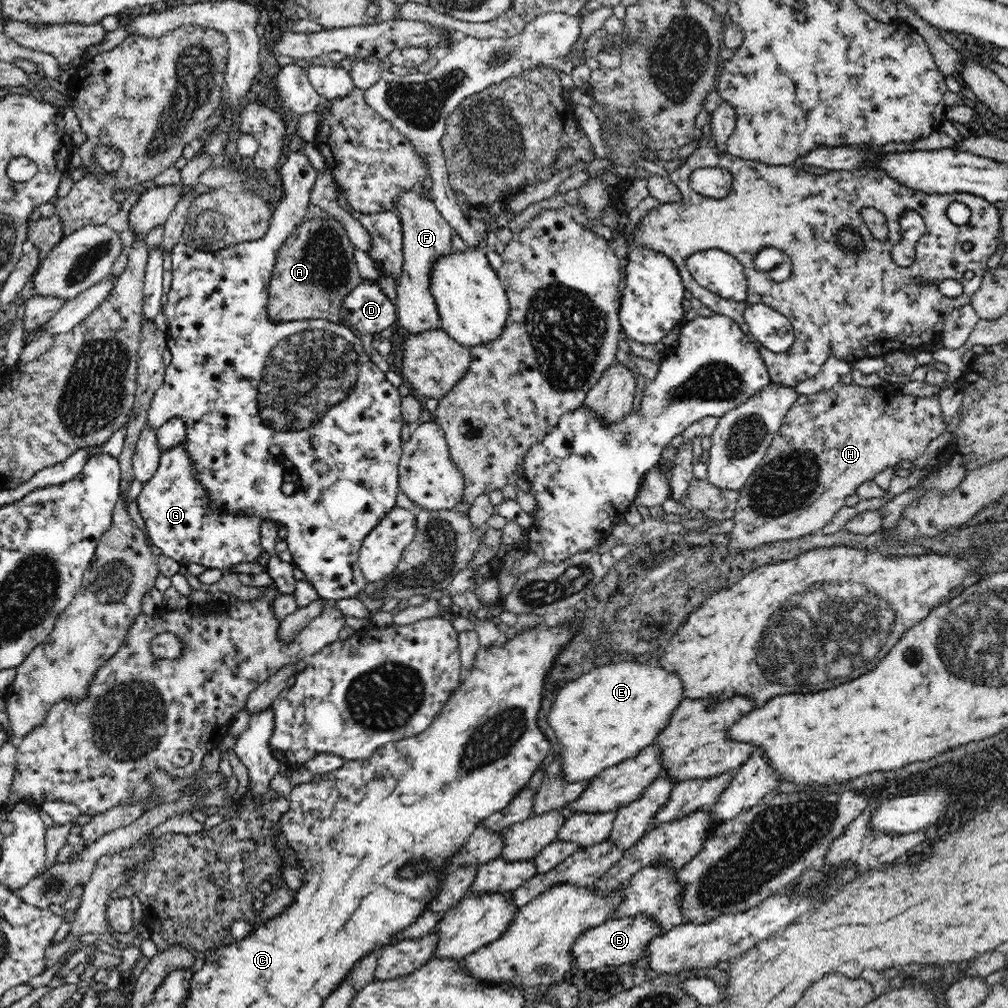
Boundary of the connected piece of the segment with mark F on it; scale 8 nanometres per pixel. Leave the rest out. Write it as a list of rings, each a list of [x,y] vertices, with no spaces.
[[[415,191],[404,192],[396,200],[395,212],[403,228],[403,260],[401,276],[396,279],[395,300],[397,305],[397,324],[400,331],[408,335],[421,335],[430,329],[440,329],[441,320],[431,289],[434,266],[459,252],[452,244],[453,228],[440,214],[430,200],[423,200]]]

